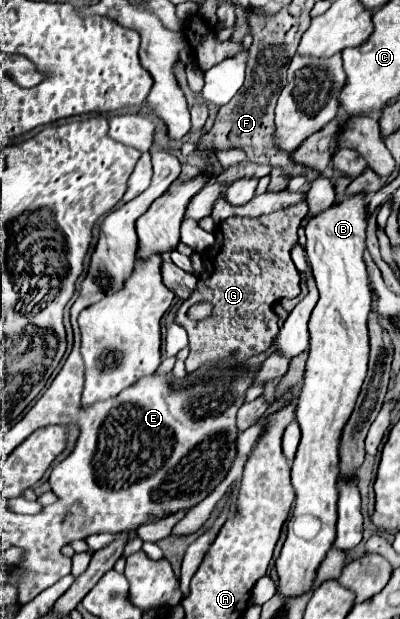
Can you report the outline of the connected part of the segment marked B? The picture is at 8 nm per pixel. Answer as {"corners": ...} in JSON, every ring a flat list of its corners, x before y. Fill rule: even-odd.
{"corners":[[356,194,350,198,344,198,342,202,330,206,326,212,320,212,314,220,308,222,304,228,306,232,306,256,312,266,312,274,316,278,316,286,320,292,320,298,312,310,310,316,310,356,306,360,304,370,304,382,302,390,298,392,296,400,296,422,302,430,302,440,298,444,298,452,292,464,292,486,296,490,296,502,292,518,288,520,288,538,282,546,282,556,276,560,276,592,282,598,296,598,310,590,314,590,316,584,316,568,324,560,326,552,332,548,336,538,336,502,338,502,338,444,344,424,348,422,356,398,360,394,360,386,366,378,368,370,368,328,366,320,370,314,370,288,368,288,368,274,362,260,364,248,366,248,366,204,368,198,364,194]]}

